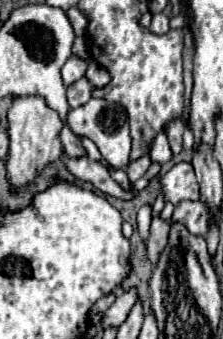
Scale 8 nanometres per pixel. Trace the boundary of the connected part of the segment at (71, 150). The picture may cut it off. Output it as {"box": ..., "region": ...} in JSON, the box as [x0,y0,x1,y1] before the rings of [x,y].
{"box":[61,125,87,159],"region":[[[67,125],[61,129],[61,143],[63,143],[63,149],[65,149],[67,157],[71,157],[71,159],[87,157],[87,151],[83,149],[81,139],[79,139]]]}

